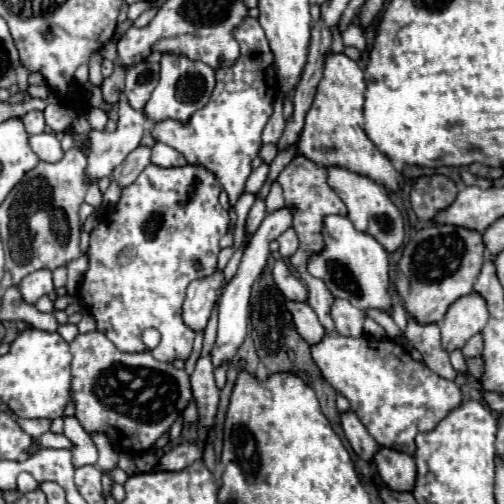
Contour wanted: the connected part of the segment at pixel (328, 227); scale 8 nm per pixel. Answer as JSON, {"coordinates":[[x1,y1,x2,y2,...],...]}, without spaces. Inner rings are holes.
{"coordinates":[[327,216,325,218,325,248,309,260,309,274,325,280,335,298,345,298,359,310,383,310,393,314,393,300,389,292,389,256,385,248,373,240,373,236,355,230,349,218]]}

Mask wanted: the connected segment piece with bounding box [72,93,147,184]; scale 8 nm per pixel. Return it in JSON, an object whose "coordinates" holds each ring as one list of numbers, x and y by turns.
{"coordinates":[[124,93,119,98,119,122,117,122,117,130,115,132,100,132,90,128,90,125,84,115,81,113,72,122,74,133,85,133,90,138,91,146,89,146,89,154,87,154,87,168,85,168,85,180,87,184,97,182,105,176,111,176,111,172,127,158,127,154,139,146,143,132,145,132,145,124,147,118,143,114,143,110,135,110,127,104,127,98]]}

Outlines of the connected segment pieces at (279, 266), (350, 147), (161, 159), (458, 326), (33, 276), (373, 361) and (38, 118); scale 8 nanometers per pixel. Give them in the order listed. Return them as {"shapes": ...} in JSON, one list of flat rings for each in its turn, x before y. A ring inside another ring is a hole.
{"shapes":[[[277,260,275,266,273,266,273,278,277,280,277,286,281,288,281,292,285,294,287,300,293,300,293,302,307,302,307,288,301,280,297,280,287,264,283,260]],[[329,54,325,58,323,80,317,88,315,102,305,118,305,128,299,136,299,152,309,160,325,166,347,168,355,174,367,176,381,184,387,192,399,192,403,174,395,170,387,156,383,156,361,128,365,102,365,72,345,54]],[[157,142,153,146,153,152,151,152,151,162,157,164,157,166,165,166,165,168,171,168,171,166,185,166,187,160,181,152,177,152,175,148,163,144,163,142]],[[471,292,467,296,461,296,455,300,443,322,441,322,441,342,447,352,455,348,463,348,465,342,483,330,483,326,489,320,487,302,481,294]],[[47,268,31,272,29,276,25,276,25,280,21,280,19,288,21,288,25,302,37,302,43,294,49,294,49,292,55,290,53,272,47,270]],[[327,334,321,344,311,346,311,352,325,380,349,400,351,410,363,422,367,432,379,446,391,450,413,454,415,436,419,432,431,432,463,402,455,382,437,376,423,362,405,354,407,350,401,344,389,338,371,340]],[[33,110,23,116,23,126,29,134,41,134,45,130,45,118,41,110]]]}

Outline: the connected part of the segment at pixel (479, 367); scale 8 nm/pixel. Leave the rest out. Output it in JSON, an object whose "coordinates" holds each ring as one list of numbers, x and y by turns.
{"coordinates":[[481,356,467,358,465,364,467,364,467,374,473,376,477,382,481,382,481,378,483,378,483,358]]}

